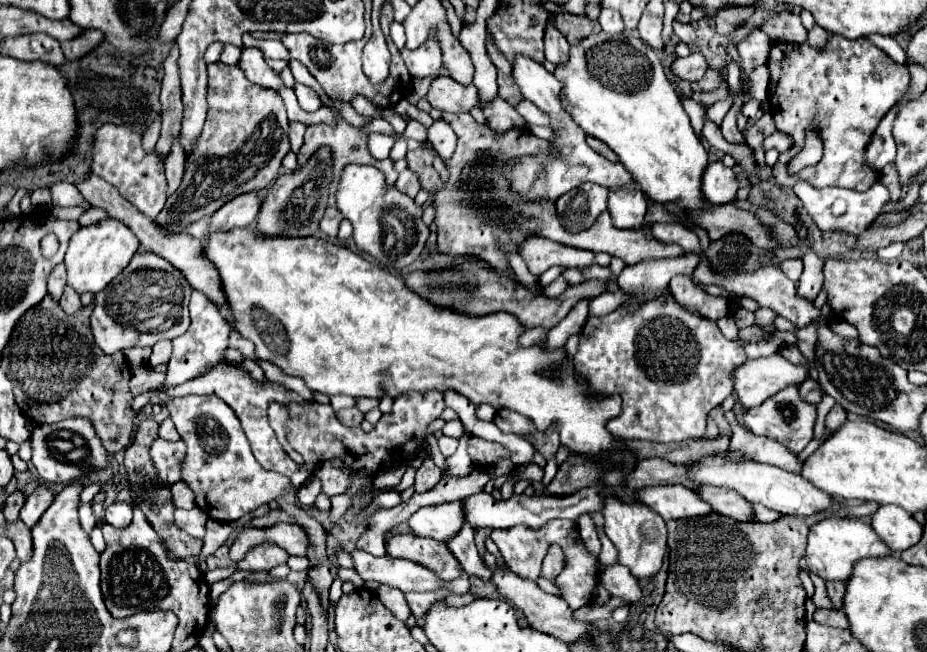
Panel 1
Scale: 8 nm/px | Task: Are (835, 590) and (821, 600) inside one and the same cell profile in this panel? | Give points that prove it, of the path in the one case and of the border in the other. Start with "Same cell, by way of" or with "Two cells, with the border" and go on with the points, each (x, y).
Two cells, with the border (826, 581), (826, 591), (829, 595), (830, 601), (832, 602), (832, 609)

